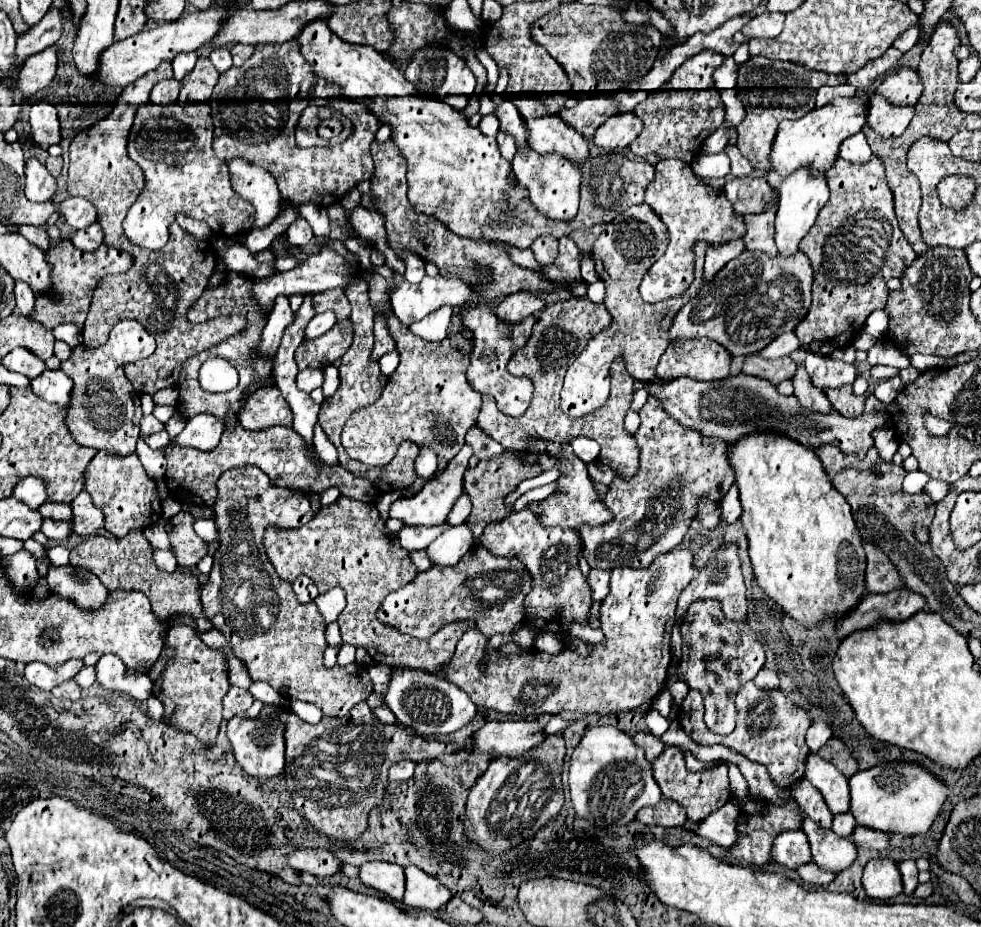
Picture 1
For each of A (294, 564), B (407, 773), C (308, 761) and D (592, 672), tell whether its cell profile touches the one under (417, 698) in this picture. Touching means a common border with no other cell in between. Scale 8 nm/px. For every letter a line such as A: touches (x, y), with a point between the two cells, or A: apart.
A: touches (415, 669)
B: apart
C: touches (417, 734)
D: touches (460, 689)

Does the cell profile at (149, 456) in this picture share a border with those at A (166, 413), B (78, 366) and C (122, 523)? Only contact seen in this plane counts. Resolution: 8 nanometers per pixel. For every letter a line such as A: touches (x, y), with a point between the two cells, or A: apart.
A: apart
B: touches (135, 443)
C: touches (144, 467)

